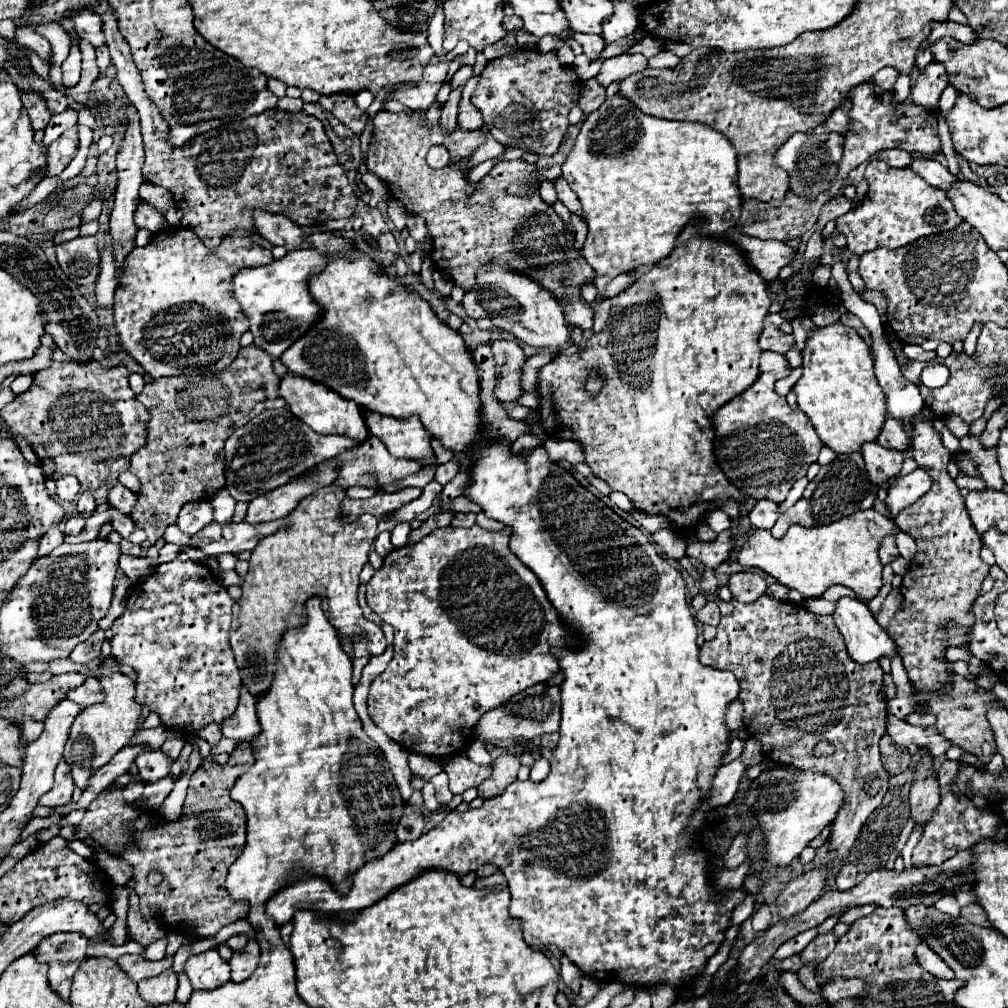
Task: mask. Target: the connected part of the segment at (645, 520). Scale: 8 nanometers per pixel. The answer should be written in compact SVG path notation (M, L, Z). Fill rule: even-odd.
M629 511L629 515L633 519L637 519L641 523L641 527L647 529L649 533L669 527L669 523L667 523L667 519L663 515L645 515L645 513L639 513L639 511Z

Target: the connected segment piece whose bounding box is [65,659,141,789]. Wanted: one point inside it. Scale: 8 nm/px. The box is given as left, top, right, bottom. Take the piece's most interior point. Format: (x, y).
(102, 730)

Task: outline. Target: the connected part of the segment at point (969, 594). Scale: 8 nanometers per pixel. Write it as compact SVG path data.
M917 415L911 425L913 459L931 475L933 487L927 495L895 517L895 525L915 539L917 553L903 577L903 585L899 589L903 603L893 615L887 633L899 647L913 689L919 693L941 695L943 691L949 691L953 675L953 669L947 665L945 651L947 647L963 647L969 643L969 633L975 623L971 607L981 595L981 583L989 575L989 565L979 557L983 543L969 519L965 497L947 473L951 453L943 447L941 435L935 431L931 421L923 419L923 415Z

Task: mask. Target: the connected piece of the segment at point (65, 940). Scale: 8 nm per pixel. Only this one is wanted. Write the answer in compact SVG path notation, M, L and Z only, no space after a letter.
M51 935L39 941L33 955L41 963L51 963L51 961L55 961L57 965L65 963L71 965L75 971L77 961L81 963L85 959L85 947L87 947L85 935Z

